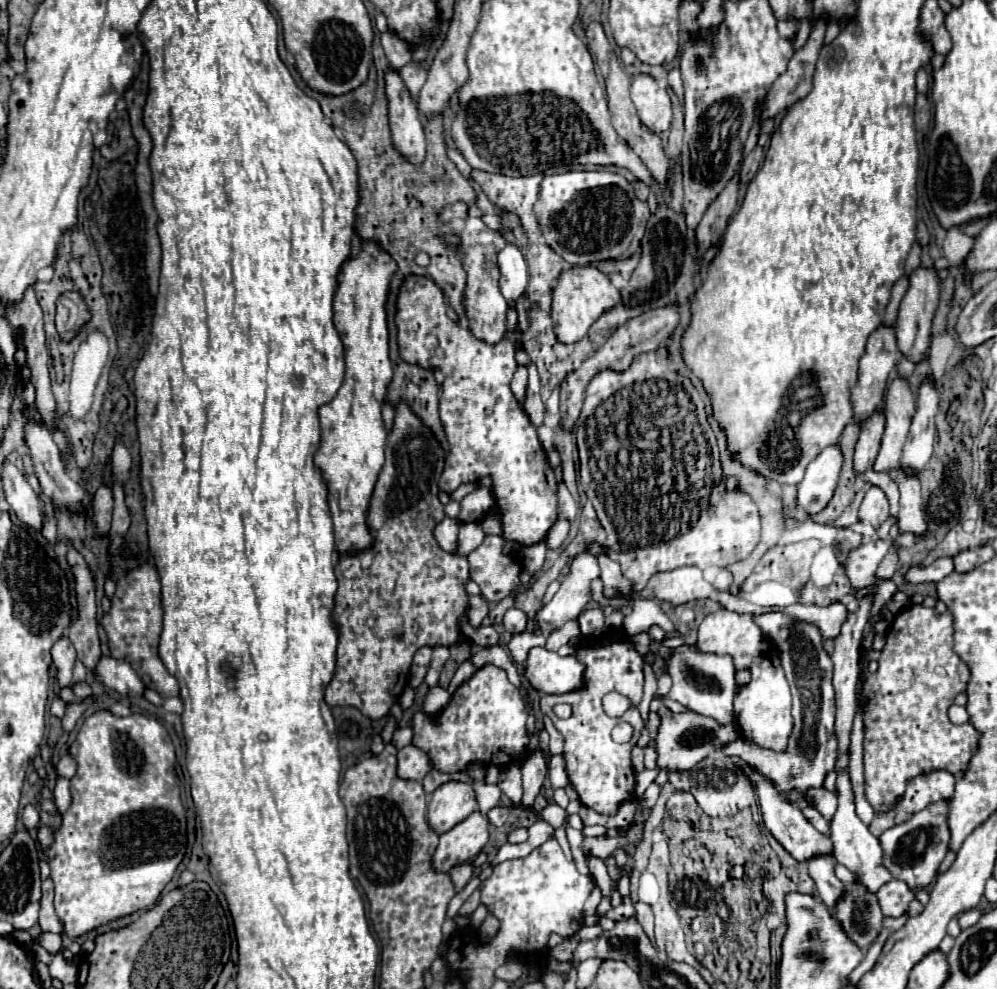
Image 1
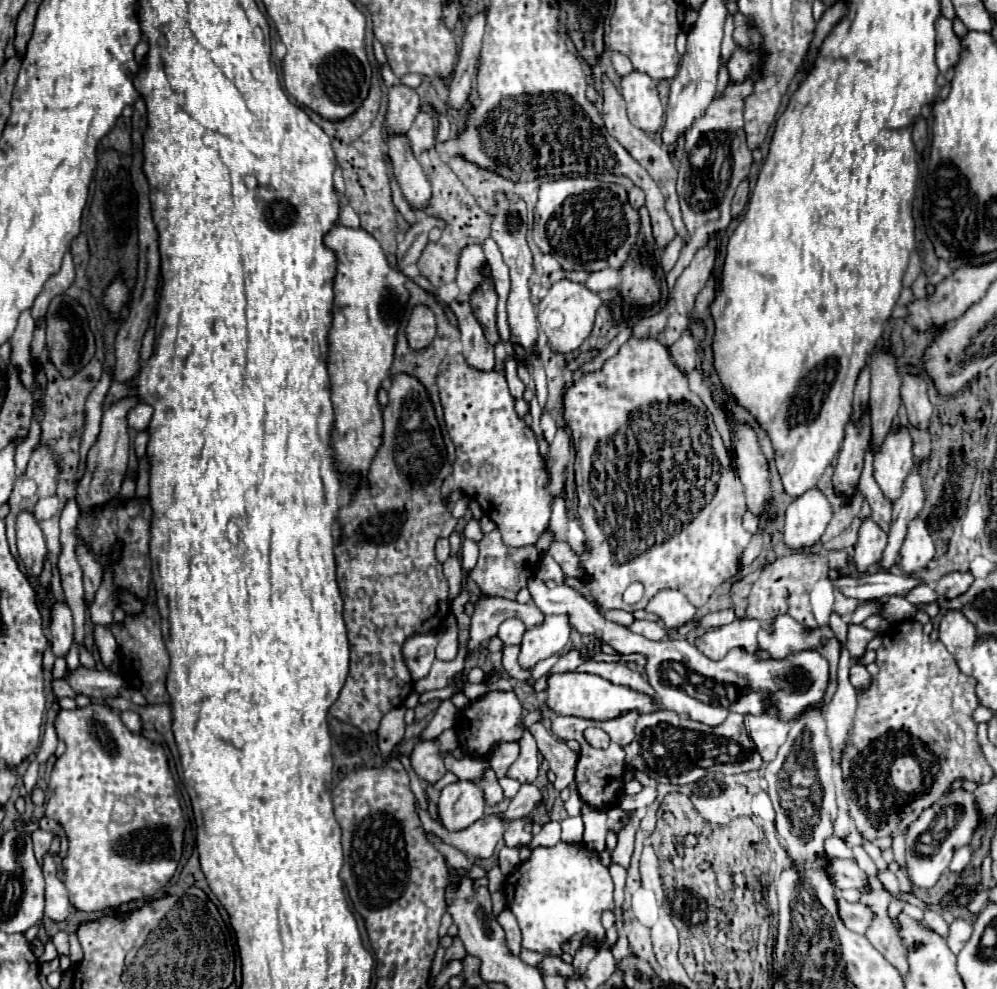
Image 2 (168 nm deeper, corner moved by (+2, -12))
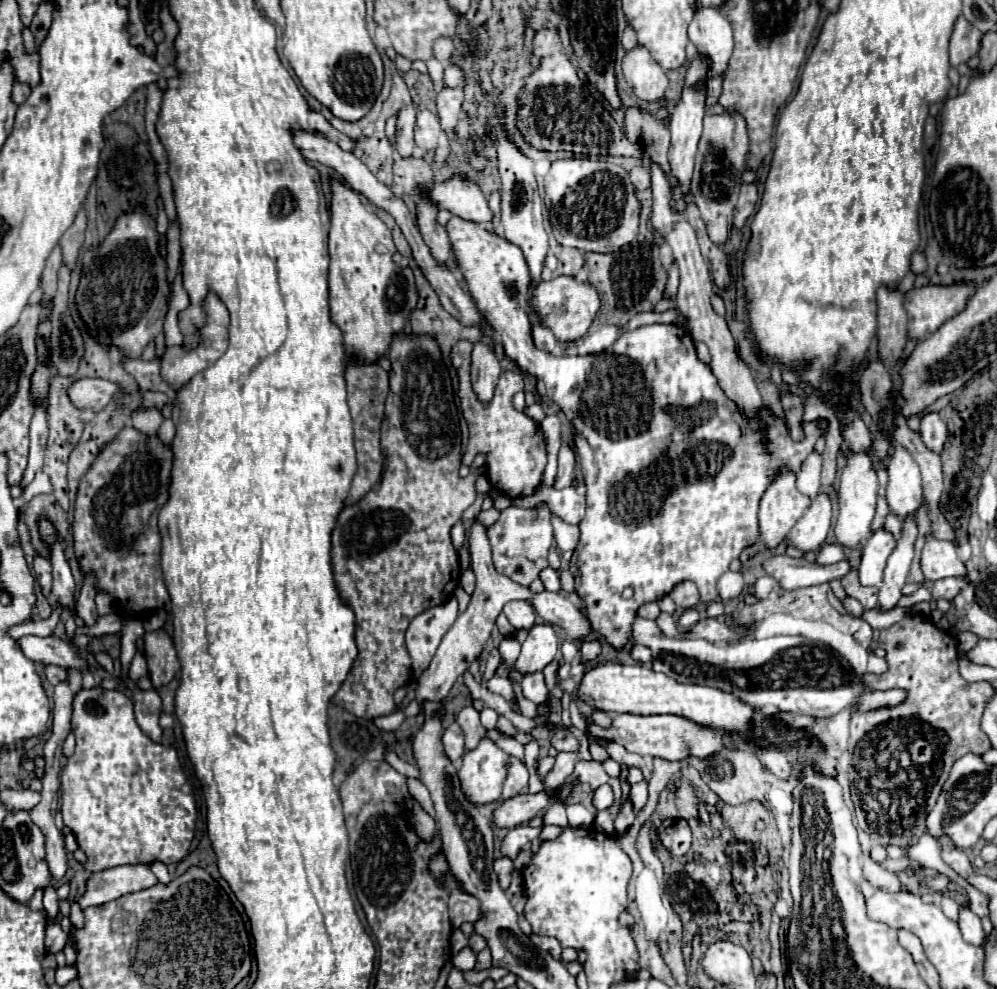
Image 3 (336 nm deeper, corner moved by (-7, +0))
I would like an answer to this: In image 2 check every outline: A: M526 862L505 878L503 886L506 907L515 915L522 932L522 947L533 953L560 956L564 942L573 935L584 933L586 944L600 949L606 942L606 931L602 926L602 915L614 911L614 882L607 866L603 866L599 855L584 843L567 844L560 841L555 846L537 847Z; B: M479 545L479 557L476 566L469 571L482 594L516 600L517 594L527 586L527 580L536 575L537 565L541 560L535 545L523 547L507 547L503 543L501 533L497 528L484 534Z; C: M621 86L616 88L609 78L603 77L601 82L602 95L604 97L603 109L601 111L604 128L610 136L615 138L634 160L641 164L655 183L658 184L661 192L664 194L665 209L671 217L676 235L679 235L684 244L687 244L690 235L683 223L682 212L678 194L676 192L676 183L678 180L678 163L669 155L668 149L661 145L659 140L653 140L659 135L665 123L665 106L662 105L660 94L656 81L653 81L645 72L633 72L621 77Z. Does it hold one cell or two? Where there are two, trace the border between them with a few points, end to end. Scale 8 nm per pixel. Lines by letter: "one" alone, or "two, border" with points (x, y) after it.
A: one
B: one
C: two, border (619, 89), (625, 102), (628, 119), (637, 127), (653, 134)

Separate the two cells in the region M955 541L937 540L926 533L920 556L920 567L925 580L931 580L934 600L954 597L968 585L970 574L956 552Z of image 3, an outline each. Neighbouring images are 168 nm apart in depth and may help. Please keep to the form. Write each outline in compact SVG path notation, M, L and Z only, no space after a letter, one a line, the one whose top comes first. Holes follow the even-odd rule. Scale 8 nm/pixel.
M931 532L926 533L920 556L920 567L925 580L941 580L947 577L964 577L967 568L956 552L955 541L937 540Z
M970 574L964 577L947 577L936 580L931 587L931 594L934 600L940 598L945 598L950 601L953 600L968 585L969 577Z

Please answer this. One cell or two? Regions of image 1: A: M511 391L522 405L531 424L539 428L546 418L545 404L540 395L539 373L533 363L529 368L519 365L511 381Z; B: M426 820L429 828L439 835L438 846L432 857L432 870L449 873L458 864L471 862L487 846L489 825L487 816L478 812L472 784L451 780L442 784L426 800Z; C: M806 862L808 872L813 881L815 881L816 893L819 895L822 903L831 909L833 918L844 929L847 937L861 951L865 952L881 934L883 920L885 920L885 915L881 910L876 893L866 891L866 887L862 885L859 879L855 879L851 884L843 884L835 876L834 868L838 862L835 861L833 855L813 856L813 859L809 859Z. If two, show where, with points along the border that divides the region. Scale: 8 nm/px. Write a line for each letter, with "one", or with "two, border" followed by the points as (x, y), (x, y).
A: two, border (528, 369), (527, 385), (522, 405)
B: two, border (477, 811), (472, 811), (461, 821), (439, 835)
C: two, border (846, 885), (843, 888), (843, 893), (831, 909)

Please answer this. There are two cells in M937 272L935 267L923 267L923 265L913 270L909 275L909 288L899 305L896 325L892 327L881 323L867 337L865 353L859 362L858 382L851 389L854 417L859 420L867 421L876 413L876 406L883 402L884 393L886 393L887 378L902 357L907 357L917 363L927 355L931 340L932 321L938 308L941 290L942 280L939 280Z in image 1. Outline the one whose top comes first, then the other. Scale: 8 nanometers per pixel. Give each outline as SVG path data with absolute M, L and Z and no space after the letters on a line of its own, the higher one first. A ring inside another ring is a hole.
M920 267L916 268L909 275L909 288L901 299L898 316L896 316L896 335L899 350L902 357L907 357L914 363L919 362L927 355L927 350L930 346L932 321L936 309L941 290L941 281L935 267Z
M881 323L867 337L865 353L861 356L859 362L858 382L851 389L854 417L867 421L870 416L876 413L876 406L883 402L884 393L886 393L887 378L889 378L890 373L896 368L901 358L902 353L898 347L896 327Z

